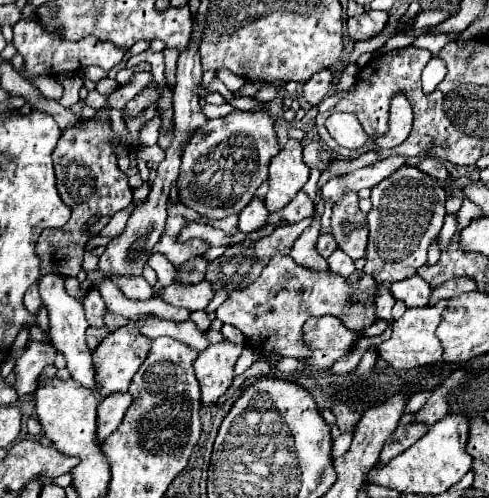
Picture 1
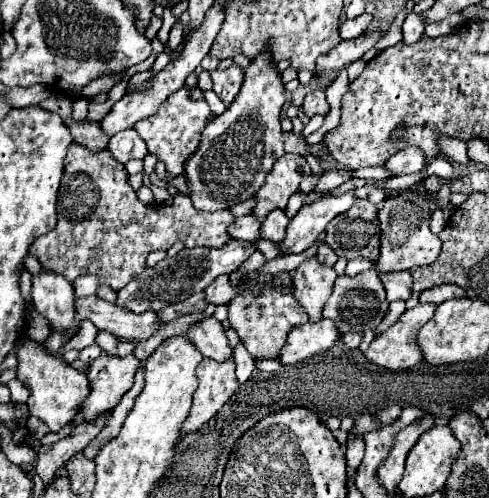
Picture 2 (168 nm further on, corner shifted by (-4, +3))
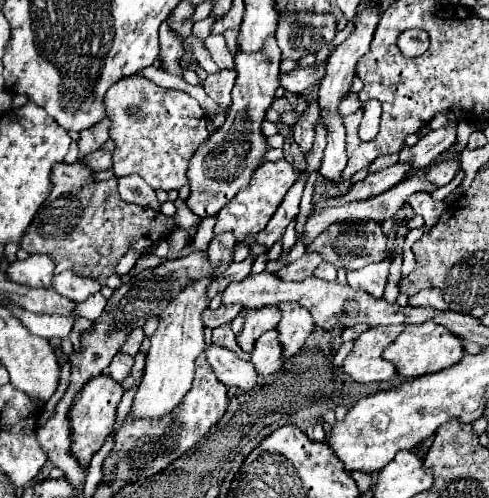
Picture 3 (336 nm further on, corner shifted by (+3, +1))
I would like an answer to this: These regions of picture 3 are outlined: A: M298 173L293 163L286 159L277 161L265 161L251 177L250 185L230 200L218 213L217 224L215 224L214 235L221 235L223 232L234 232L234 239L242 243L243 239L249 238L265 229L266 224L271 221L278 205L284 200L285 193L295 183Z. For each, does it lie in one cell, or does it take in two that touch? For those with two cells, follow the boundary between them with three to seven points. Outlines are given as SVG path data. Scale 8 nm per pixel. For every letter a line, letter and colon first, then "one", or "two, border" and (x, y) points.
A: one

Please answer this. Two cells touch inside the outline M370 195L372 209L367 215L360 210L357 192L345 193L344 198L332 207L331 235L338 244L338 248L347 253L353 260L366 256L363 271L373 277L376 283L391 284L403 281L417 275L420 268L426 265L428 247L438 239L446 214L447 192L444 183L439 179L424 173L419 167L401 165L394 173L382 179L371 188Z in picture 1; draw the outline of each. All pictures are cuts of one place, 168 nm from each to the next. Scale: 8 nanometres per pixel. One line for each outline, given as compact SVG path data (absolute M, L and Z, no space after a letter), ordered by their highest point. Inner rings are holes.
M401 165L371 188L372 209L367 213L368 240L363 271L376 283L391 284L417 275L426 265L428 247L438 239L446 214L444 183L419 167Z
M357 192L345 193L344 198L332 207L331 235L338 248L353 260L365 257L369 235L365 213L360 210Z

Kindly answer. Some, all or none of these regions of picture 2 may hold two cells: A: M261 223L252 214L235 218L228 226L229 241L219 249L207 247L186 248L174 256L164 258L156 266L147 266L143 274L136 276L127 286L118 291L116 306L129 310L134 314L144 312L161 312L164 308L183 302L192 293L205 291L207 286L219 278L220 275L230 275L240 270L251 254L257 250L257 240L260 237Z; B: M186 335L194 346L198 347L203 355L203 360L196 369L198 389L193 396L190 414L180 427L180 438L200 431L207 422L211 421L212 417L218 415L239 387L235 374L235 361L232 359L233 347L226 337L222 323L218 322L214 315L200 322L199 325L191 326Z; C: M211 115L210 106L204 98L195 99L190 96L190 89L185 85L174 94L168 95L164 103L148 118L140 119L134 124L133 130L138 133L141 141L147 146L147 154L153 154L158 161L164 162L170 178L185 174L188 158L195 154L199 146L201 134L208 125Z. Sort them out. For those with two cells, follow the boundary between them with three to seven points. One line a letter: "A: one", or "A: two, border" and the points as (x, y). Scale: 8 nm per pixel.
A: two, border (229, 239), (243, 240), (256, 240)
B: two, border (203, 357), (207, 356), (216, 361), (231, 359)
C: one

